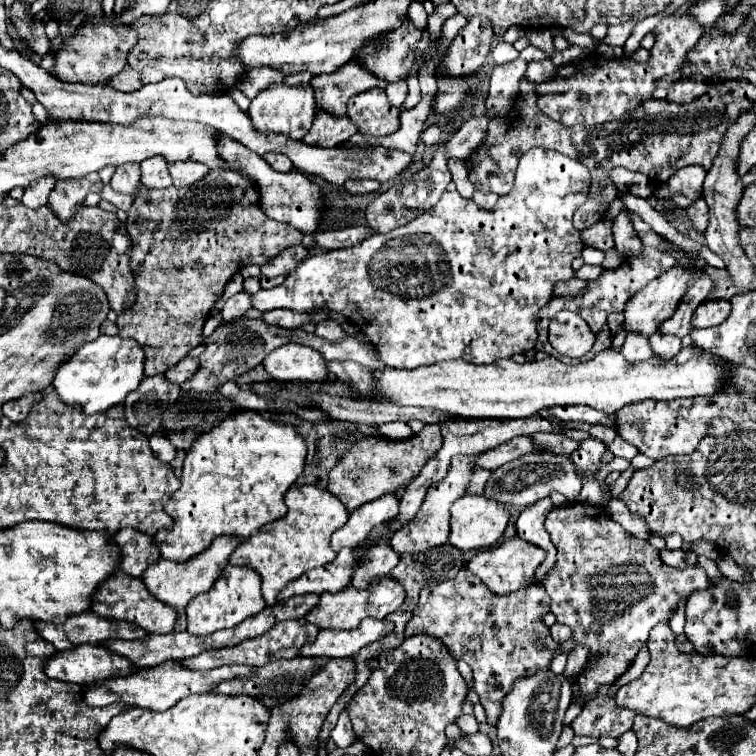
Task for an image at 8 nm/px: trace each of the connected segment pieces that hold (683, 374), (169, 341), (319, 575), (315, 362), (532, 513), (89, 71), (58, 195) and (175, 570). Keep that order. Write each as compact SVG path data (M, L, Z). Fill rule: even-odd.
M689 345L667 361L653 357L649 361L627 363L623 353L605 349L591 361L575 365L563 363L555 357L529 361L523 365L515 363L513 359L499 359L489 365L471 365L463 359L455 359L413 371L373 371L373 377L375 391L371 395L375 401L439 409L465 419L519 419L531 417L553 405L583 403L605 413L615 413L629 403L639 403L645 399L671 401L681 397L709 397L725 391L725 387L735 379L735 369L731 369L729 363L717 355Z
M211 169L199 183L177 189L167 187L163 191L147 191L137 195L131 211L127 215L125 227L131 237L131 271L133 271L133 287L135 303L131 309L121 311L117 317L119 335L135 339L141 343L147 353L147 375L161 375L165 369L187 357L187 353L203 341L203 325L209 319L213 305L225 291L225 283L249 263L265 265L279 251L299 245L303 241L303 233L295 231L295 227L287 227L279 223L279 233L273 233L275 221L263 215L259 207L259 189L255 181L243 175L241 171L225 171Z
M341 549L329 565L323 565L315 571L307 571L307 575L301 575L299 579L293 579L279 591L279 601L285 601L293 595L305 595L305 593L337 593L343 591L345 587L351 585L353 579L353 569L355 569L355 557L353 549Z
M287 343L271 351L263 359L263 367L277 381L323 383L329 375L323 355L317 349L299 343Z
M547 497L547 499L541 499L541 501L537 501L535 505L531 505L529 509L525 509L521 515L519 515L519 519L515 521L515 527L517 527L517 535L521 537L521 539L525 539L525 541L531 541L531 543L535 543L535 545L539 545L539 547L543 547L545 551L547 551L547 557L545 557L545 561L539 565L539 569L535 571L535 581L537 583L541 583L541 579L543 579L543 575L547 575L547 571L553 567L553 563L555 563L555 545L551 543L551 537L549 537L549 533L545 531L545 527L543 527L543 521L545 521L545 517L547 517L547 513L553 509L553 503L551 503L551 499Z
M103 19L99 25L87 21L73 37L63 41L61 51L55 55L57 63L53 67L53 75L61 81L85 83L85 85L105 85L111 77L123 71L127 61L127 51L135 47L135 31L127 29L119 19Z
M91 173L87 177L77 177L77 179L61 179L55 185L55 191L51 193L49 205L59 215L59 219L67 221L71 215L75 215L75 209L79 203L83 203L85 195L95 191L99 193L103 189L103 183L97 173Z
M217 537L211 547L207 547L207 551L195 555L193 559L187 559L183 563L179 561L169 561L169 559L159 559L159 563L153 563L145 573L143 573L143 583L147 585L147 589L151 591L151 595L155 595L157 599L165 601L167 605L175 607L177 611L183 611L185 605L197 597L199 593L211 589L211 585L215 583L215 579L221 575L223 567L229 561L231 551L239 545L239 539L231 539L231 537Z

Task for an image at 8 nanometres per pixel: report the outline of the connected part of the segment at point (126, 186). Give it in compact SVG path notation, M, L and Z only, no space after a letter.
M117 167L111 179L111 187L117 193L135 195L139 189L139 167Z

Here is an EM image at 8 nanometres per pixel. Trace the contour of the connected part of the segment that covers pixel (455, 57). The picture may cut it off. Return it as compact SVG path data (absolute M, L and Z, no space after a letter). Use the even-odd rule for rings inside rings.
M471 17L467 25L459 31L459 35L453 39L445 63L439 67L439 73L447 73L447 77L461 77L479 71L491 49L493 39L495 37L491 25L485 19Z

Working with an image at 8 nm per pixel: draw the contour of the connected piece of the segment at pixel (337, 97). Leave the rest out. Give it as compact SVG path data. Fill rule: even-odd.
M347 63L347 67L339 67L339 71L331 75L315 75L311 79L311 87L325 111L335 111L335 115L343 115L347 111L347 99L351 95L369 91L369 89L385 89L387 81L379 79L371 71L367 71L361 63Z

